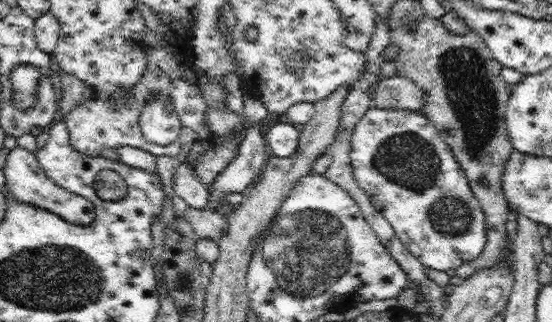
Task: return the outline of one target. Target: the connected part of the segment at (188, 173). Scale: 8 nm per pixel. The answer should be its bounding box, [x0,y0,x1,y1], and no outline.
[173,163,208,208]

